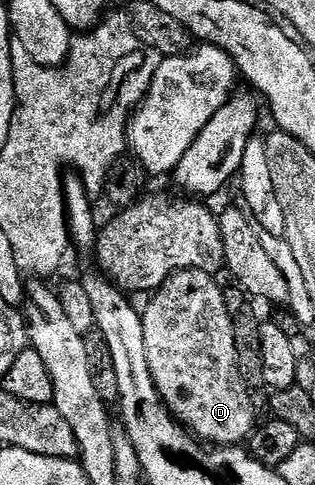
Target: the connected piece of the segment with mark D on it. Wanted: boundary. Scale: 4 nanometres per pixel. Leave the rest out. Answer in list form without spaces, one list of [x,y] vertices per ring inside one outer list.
[[[181,270],[162,285],[159,290],[151,293],[151,303],[143,311],[142,323],[144,324],[144,352],[148,352],[148,368],[152,372],[152,380],[164,400],[164,404],[170,409],[170,413],[194,435],[195,438],[203,443],[212,446],[236,446],[245,443],[245,438],[254,430],[254,406],[250,403],[252,391],[247,386],[242,373],[238,367],[238,353],[236,352],[236,336],[234,335],[234,319],[231,318],[226,307],[226,296],[223,287],[218,287],[215,275],[204,272],[203,270]]]

